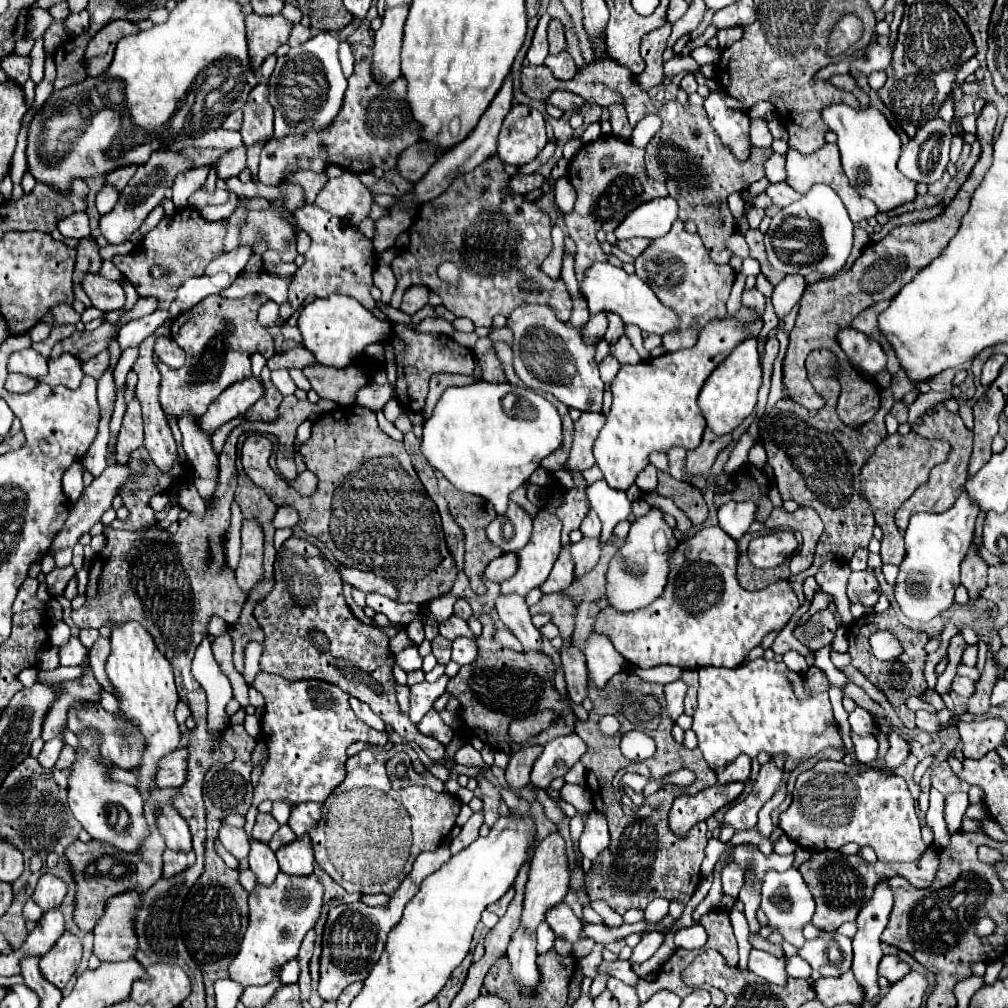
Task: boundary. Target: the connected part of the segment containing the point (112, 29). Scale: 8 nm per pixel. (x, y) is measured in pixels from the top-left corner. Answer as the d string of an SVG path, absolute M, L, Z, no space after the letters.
M111 21L107 23L87 45L83 67L87 71L87 77L99 77L113 61L115 45L121 37L137 33L137 25L131 21Z

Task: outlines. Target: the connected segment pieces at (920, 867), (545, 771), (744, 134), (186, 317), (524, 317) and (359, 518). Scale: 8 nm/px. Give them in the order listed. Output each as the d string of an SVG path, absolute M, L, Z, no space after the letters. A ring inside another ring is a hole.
M929 847L917 861L911 863L867 863L859 855L845 855L839 849L825 849L825 851L811 851L811 859L799 867L811 895L815 897L817 911L813 915L813 925L823 931L835 931L845 921L855 921L863 903L867 903L873 895L873 889L891 877L905 877L915 887L929 887L931 879L935 877L937 867L935 849Z
M575 733L547 741L543 745L543 753L533 765L531 783L535 787L547 789L549 783L557 777L563 777L581 759L585 751L587 751L585 743Z
M715 89L705 99L705 109L713 129L719 133L721 141L731 149L731 153L745 161L749 157L751 139L749 139L749 115L727 107L723 91Z
M265 293L247 295L243 299L225 299L221 295L209 295L199 305L173 319L171 337L181 349L185 349L187 363L181 369L169 369L167 365L159 363L159 401L165 413L173 417L181 415L183 411L203 415L229 385L251 375L249 359L253 353L263 353L267 359L277 353L275 337L257 321L257 311L267 301L269 297ZM227 321L233 325L233 329L225 329Z
M521 303L507 317L513 331L513 367L517 377L529 387L555 395L567 407L579 411L601 411L603 381L595 361L597 343L587 343L583 329L575 329L569 321L561 321L553 307L541 303Z
M351 405L351 407L337 407L331 413L321 415L313 423L311 439L301 445L301 455L307 469L313 471L319 479L317 491L311 497L299 495L295 489L289 487L289 483L283 477L279 477L269 467L267 461L271 457L271 441L265 435L249 435L241 449L241 461L245 473L259 487L267 491L267 495L275 501L277 507L293 505L301 517L299 527L305 533L321 539L341 565L371 571L383 579L391 579L391 583L399 587L399 599L397 599L399 603L425 605L429 599L451 589L457 569L445 545L437 507L429 499L423 483L419 481L403 443L393 441L379 429L375 411Z

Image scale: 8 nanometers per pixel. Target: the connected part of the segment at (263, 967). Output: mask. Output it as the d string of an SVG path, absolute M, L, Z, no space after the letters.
M277 875L275 887L255 887L255 891L249 895L249 927L245 931L243 943L239 953L229 965L229 977L239 983L241 987L249 985L267 985L275 979L275 971L279 971L287 961L295 959L299 945L309 929L313 929L323 905L323 887L317 881L315 875L309 875L309 879L291 879L291 875Z

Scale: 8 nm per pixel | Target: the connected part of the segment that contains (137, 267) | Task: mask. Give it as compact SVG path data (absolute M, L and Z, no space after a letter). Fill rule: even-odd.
M185 207L185 209L179 209L171 219L163 217L161 223L143 237L141 249L135 249L135 253L129 253L129 255L113 257L113 263L123 273L123 277L127 277L133 283L135 291L141 297L155 297L159 301L159 309L169 309L175 298L175 289L181 285L181 281L185 281L189 277L203 275L207 263L223 255L225 235L227 235L227 221L207 221L201 217L201 213L197 209ZM183 239L197 241L195 257L185 257L183 247L179 247L179 243L183 243ZM151 265L167 267L169 275L163 281L155 281L149 275Z

